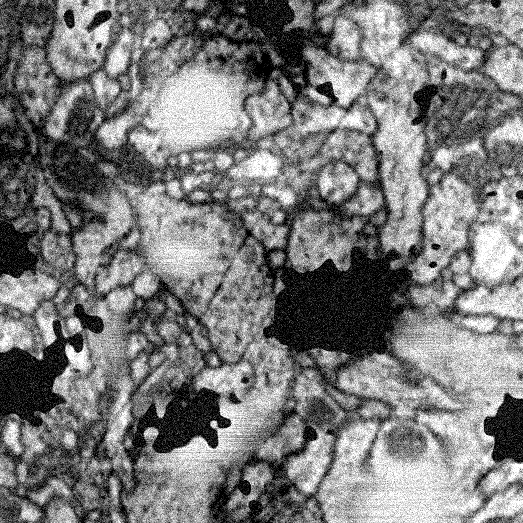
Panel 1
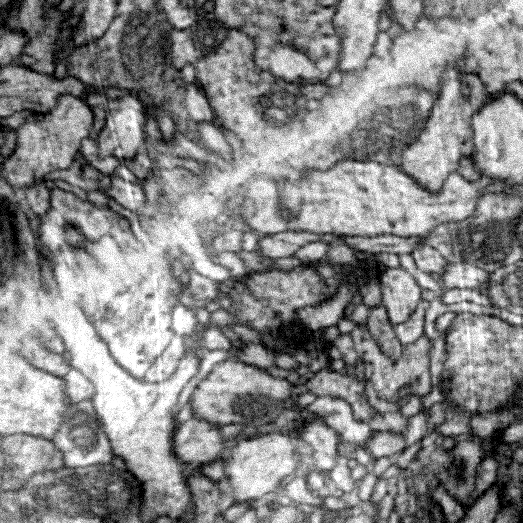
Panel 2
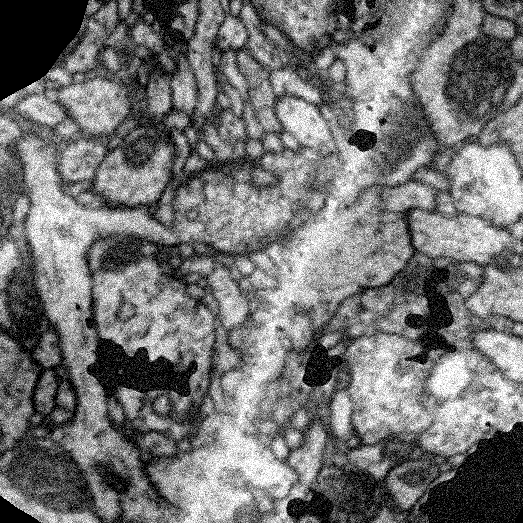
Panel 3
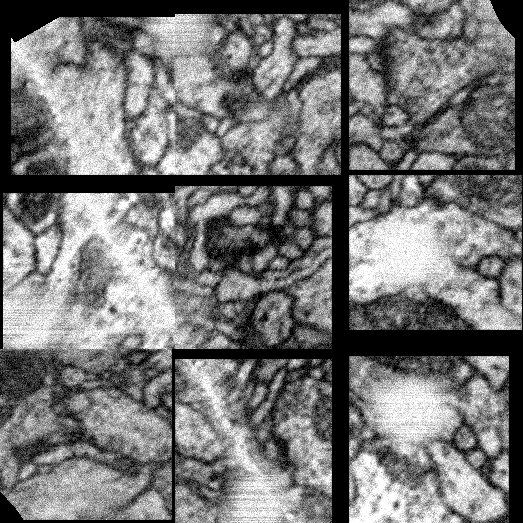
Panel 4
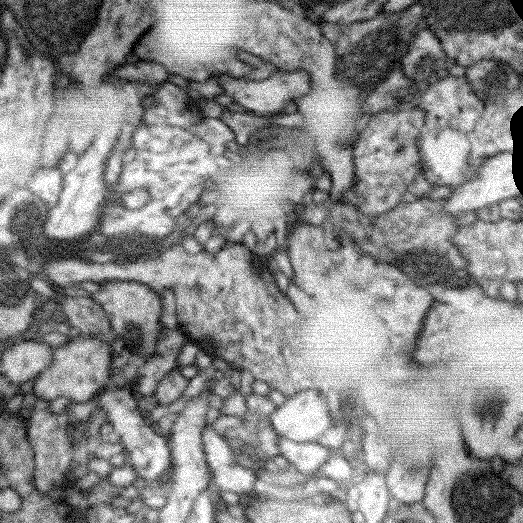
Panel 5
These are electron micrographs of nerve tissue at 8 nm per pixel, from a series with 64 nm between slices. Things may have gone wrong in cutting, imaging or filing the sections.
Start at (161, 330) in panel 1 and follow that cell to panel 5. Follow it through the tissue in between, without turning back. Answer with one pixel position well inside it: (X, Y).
(224, 388)

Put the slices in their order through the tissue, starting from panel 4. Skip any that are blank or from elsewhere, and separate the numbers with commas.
4, 2, 3, 5, 1

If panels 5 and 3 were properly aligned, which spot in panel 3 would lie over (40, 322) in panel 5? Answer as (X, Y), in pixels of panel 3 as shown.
(33, 144)

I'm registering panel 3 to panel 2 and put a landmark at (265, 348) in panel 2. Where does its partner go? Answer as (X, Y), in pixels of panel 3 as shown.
(197, 190)

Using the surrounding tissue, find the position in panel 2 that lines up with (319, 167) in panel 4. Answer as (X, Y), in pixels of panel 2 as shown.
(374, 327)

